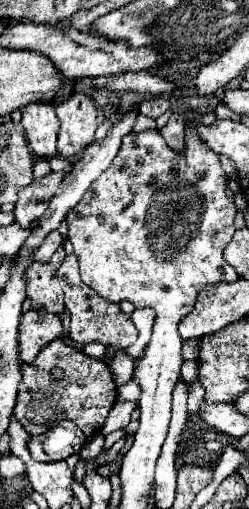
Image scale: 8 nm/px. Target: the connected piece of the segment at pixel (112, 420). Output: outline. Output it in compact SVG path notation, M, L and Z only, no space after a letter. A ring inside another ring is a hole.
M116 402L114 408L112 408L110 414L108 414L108 420L106 420L104 428L102 428L102 434L108 436L108 434L114 432L114 430L126 428L126 426L130 424L130 414L132 414L132 410L134 410L136 406L138 406L136 402L124 402L124 404L122 404L122 402Z

